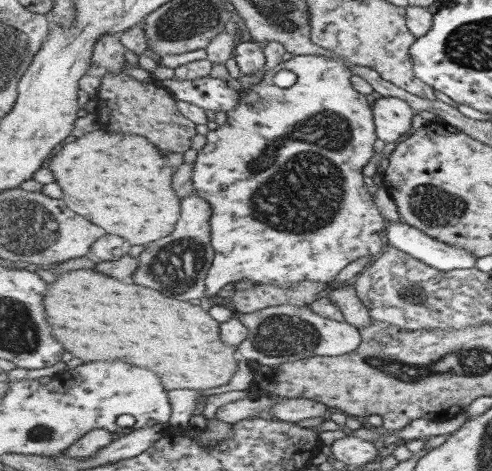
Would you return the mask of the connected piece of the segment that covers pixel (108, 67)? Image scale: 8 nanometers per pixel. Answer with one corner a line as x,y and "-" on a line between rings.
107,33
95,45
92,64
102,75
105,72
121,73
125,70
125,52
127,47
122,43
121,34

